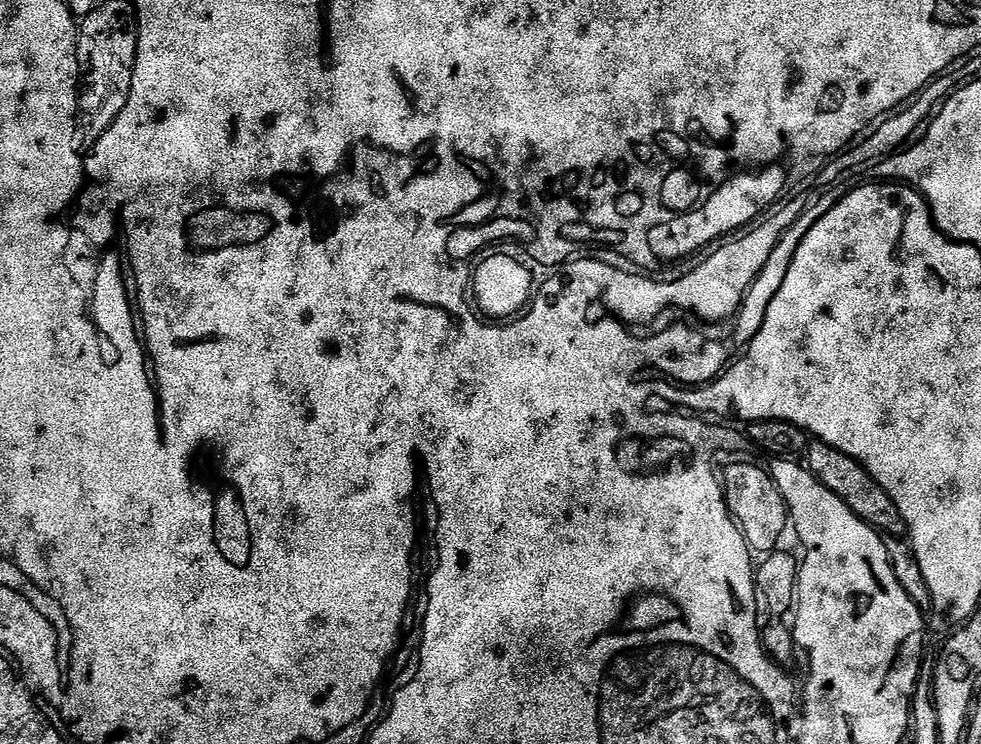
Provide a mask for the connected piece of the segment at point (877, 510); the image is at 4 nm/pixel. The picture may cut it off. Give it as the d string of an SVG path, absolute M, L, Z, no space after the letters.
M816 442L813 445L806 464L821 484L825 484L837 498L846 502L848 509L858 518L862 518L862 522L866 522L885 537L893 536L894 539L900 540L908 536L906 518L902 518L902 510L898 510L890 494L886 494L886 490L882 490L882 486L874 482L872 475L857 460L834 450L828 444Z

